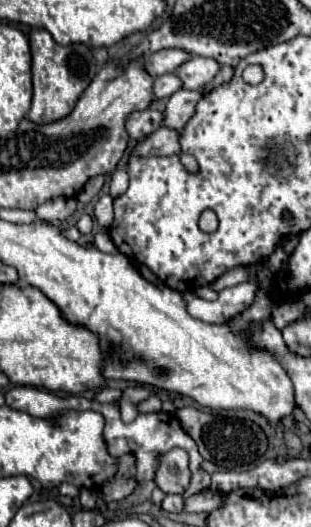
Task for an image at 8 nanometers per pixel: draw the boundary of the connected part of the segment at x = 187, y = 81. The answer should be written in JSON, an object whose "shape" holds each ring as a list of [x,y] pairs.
{"shape":[[[192,57],[186,63],[182,63],[174,73],[180,77],[182,89],[198,91],[200,87],[204,87],[206,83],[212,81],[212,77],[216,75],[218,69],[220,69],[220,65],[214,59]]]}

